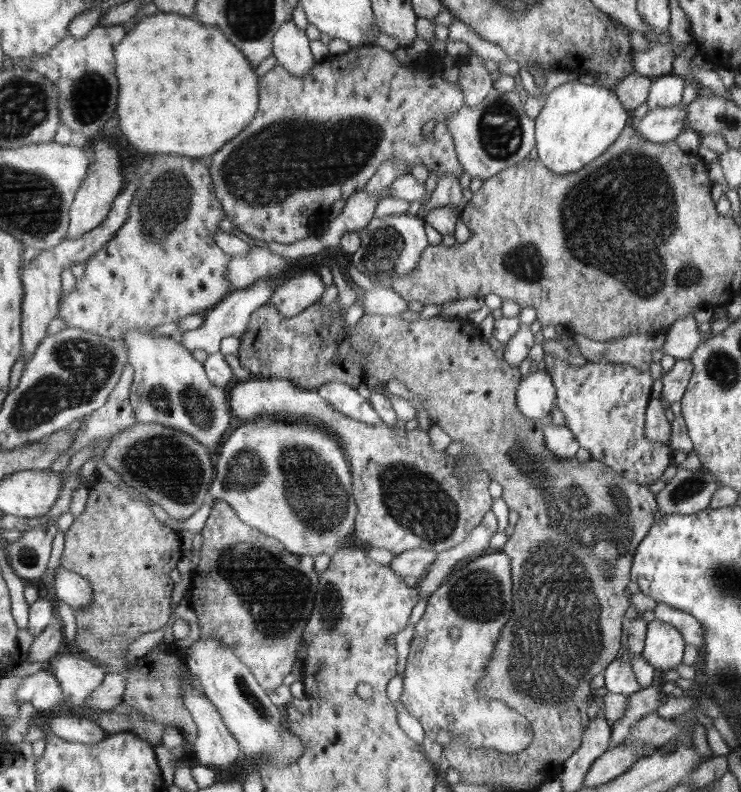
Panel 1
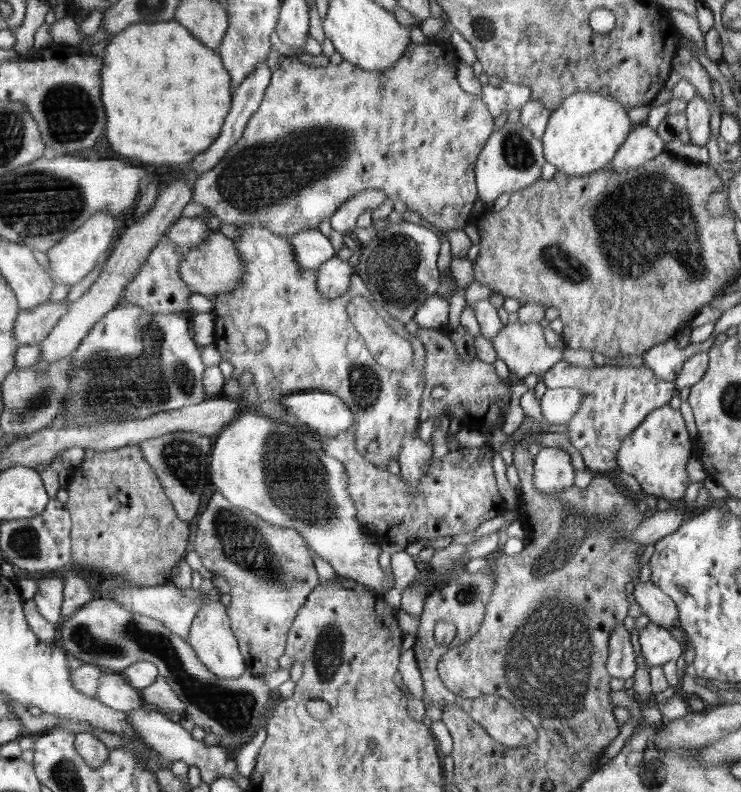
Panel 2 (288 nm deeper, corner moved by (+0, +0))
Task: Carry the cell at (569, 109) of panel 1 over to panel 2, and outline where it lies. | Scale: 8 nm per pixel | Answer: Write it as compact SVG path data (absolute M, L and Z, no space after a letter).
M575 92L575 94L567 96L561 102L561 106L555 112L551 112L551 116L549 116L545 134L541 138L543 158L551 166L555 166L555 172L561 172L561 174L571 176L571 178L583 178L583 176L589 176L591 172L599 172L599 170L607 168L609 162L613 160L615 152L619 150L619 146L627 140L631 130L633 130L633 122L629 122L629 118L627 118L627 108L623 104L619 104L611 94Z

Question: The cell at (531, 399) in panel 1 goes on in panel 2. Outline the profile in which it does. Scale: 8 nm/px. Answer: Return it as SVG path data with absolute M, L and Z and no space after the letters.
M547 388L539 400L541 414L549 424L569 424L579 412L583 396L581 388Z

